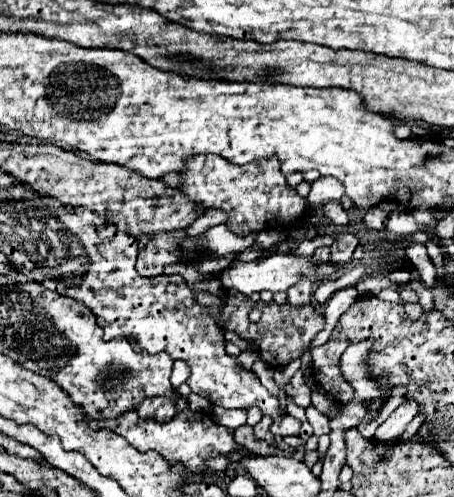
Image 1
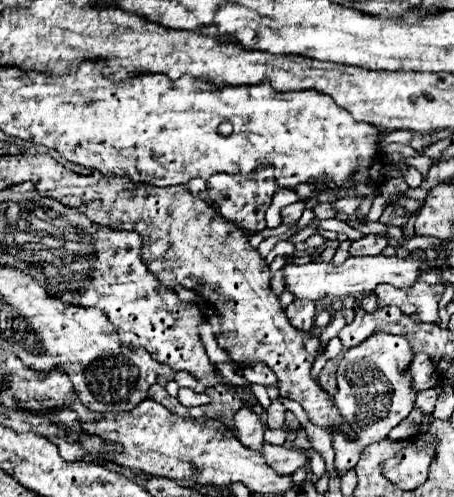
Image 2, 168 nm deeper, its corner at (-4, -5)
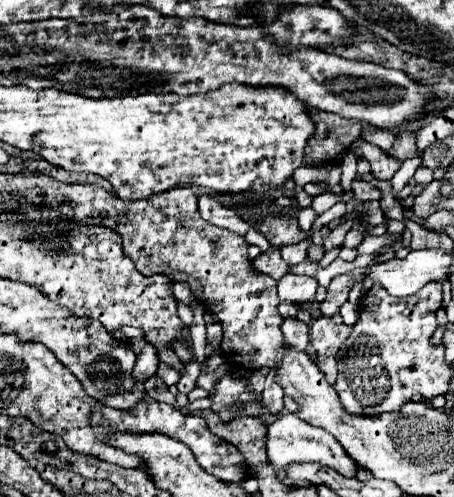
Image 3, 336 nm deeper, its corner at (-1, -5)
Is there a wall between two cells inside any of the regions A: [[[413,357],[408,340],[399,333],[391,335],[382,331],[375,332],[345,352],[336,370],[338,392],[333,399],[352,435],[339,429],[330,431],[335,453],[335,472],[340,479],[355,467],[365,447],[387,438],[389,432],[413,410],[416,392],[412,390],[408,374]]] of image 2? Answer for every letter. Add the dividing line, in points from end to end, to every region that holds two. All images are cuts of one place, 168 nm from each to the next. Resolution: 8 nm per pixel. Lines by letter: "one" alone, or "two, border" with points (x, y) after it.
A: one

